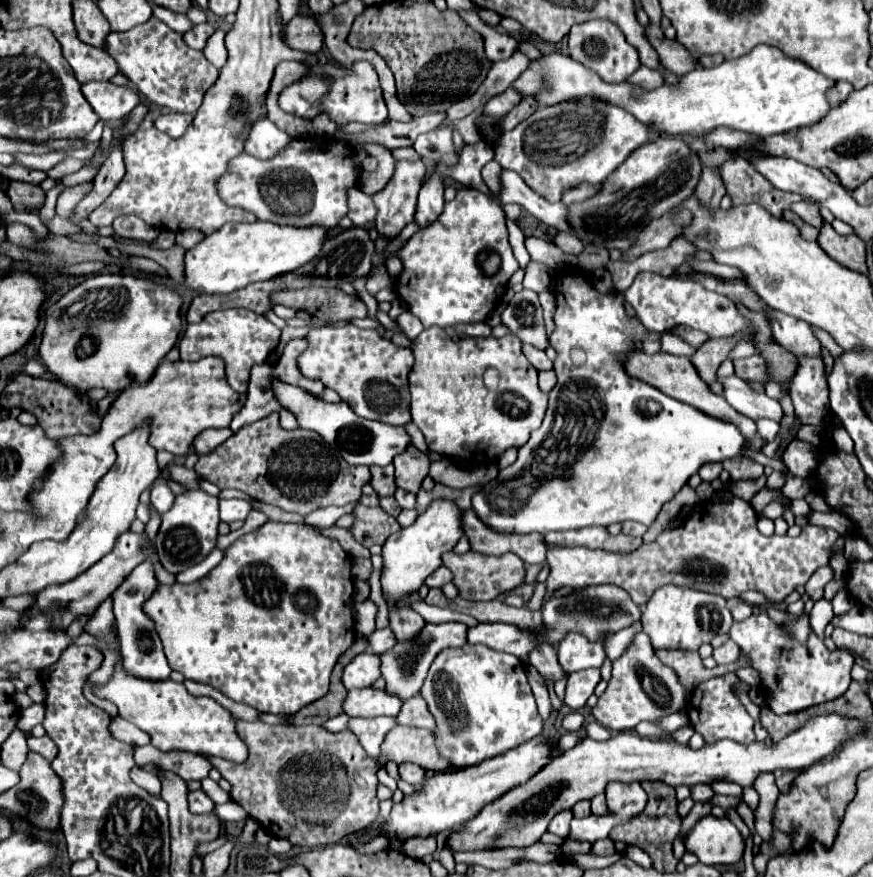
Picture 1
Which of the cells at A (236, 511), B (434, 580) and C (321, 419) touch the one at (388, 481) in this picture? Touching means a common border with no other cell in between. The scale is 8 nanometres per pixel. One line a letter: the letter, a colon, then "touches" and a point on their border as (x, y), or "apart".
A: apart
B: apart
C: touches (380, 465)

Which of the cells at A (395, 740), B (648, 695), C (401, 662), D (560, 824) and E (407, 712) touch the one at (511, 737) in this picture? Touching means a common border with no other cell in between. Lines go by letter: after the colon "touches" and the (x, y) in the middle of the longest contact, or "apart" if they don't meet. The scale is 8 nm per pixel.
A: touches (439, 752)
B: apart
C: touches (434, 658)
D: apart
E: touches (426, 704)

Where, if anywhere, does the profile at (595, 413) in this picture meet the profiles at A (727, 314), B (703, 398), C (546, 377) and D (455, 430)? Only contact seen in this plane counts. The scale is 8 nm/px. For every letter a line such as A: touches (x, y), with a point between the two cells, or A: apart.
A: touches (641, 322)
B: touches (696, 408)
C: touches (555, 380)
D: touches (540, 425)

